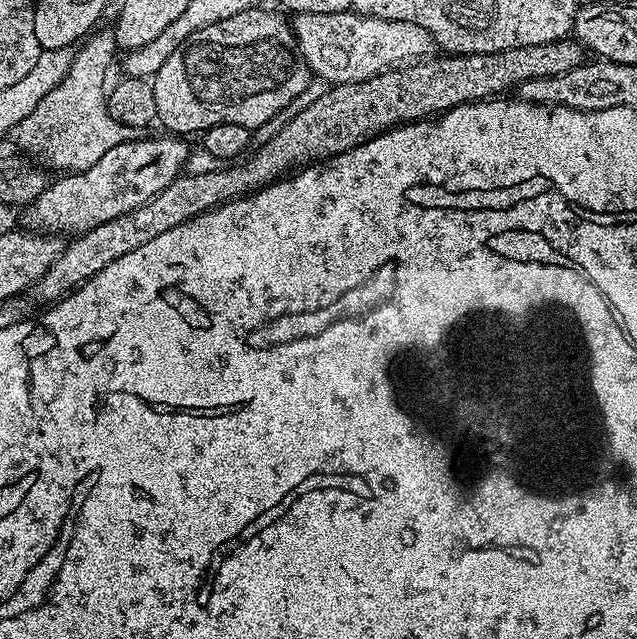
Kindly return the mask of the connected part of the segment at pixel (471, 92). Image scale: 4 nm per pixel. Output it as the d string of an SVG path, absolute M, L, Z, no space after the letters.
M564 38L541 46L525 46L504 52L437 56L408 62L361 82L328 87L328 92L309 101L292 120L285 121L272 134L271 140L265 141L259 149L256 147L246 158L230 166L213 167L205 174L187 172L178 176L165 186L165 190L161 190L161 194L149 198L149 202L125 214L117 214L117 218L101 222L101 226L93 226L93 230L78 233L72 239L75 241L64 247L57 262L53 262L53 266L41 274L39 281L31 285L29 296L40 300L43 306L62 300L67 293L74 292L80 284L105 270L109 262L121 258L121 254L129 254L137 250L137 246L145 246L145 242L165 234L165 230L173 230L173 226L181 226L181 222L189 222L202 212L210 212L240 196L253 194L292 170L348 152L380 132L404 122L431 118L462 104L495 98L530 80L564 76L584 63L585 49L578 40Z

